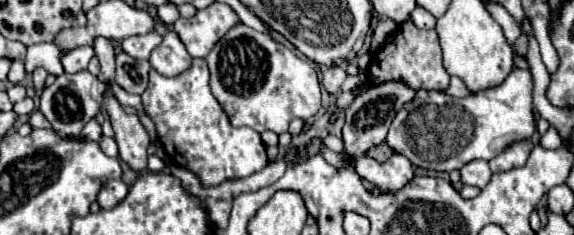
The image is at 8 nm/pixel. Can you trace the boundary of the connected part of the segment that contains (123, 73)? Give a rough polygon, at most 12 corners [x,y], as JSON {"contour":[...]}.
{"contour":[[125,52],[117,54],[115,80],[125,92],[147,88],[151,66]]}

